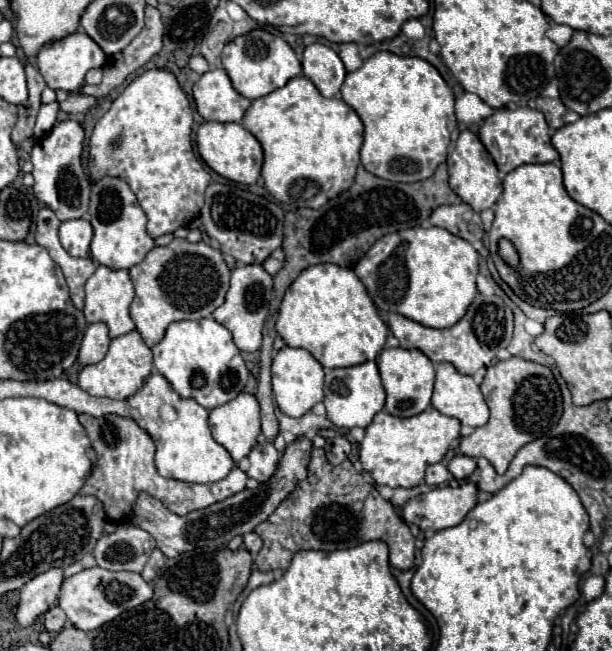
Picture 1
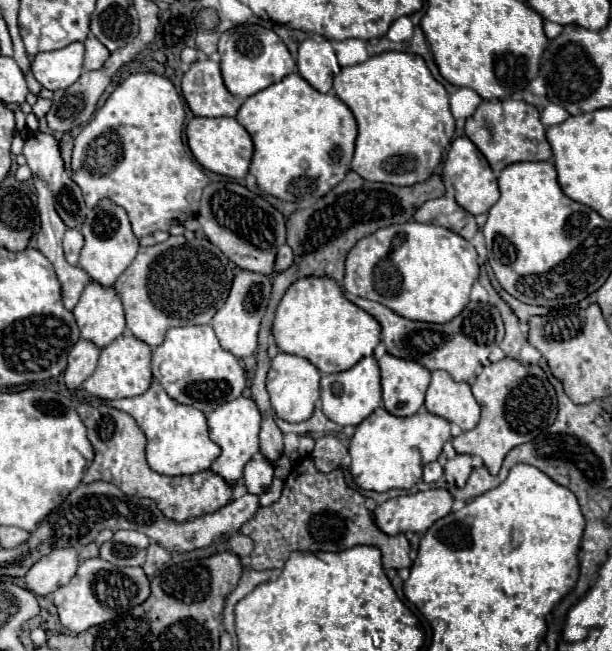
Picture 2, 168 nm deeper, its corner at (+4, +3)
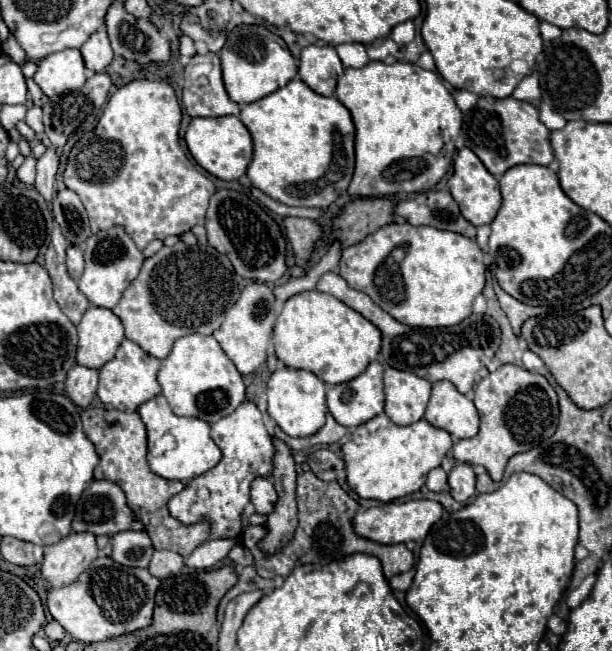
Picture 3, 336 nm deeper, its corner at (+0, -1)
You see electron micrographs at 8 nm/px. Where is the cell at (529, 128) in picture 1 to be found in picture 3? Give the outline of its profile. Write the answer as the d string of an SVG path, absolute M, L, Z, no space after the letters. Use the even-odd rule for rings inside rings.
M480 98L478 104L464 114L464 144L482 160L488 172L500 178L508 168L518 164L542 164L548 166L554 160L550 146L550 130L538 120L538 110L528 102L514 98Z

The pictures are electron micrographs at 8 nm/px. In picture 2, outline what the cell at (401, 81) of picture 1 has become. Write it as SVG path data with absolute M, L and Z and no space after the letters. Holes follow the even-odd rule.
M384 52L372 56L370 60L346 66L334 78L336 96L352 110L358 122L356 152L351 169L368 182L396 184L396 186L414 186L432 176L434 168L440 164L444 148L452 142L454 136L454 118L448 106L448 92L444 86L434 80L422 56L406 52Z

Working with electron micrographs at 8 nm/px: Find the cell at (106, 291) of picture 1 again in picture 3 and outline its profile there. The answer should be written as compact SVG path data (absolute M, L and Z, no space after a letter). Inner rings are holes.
M90 306L78 324L78 336L80 336L80 340L78 340L76 362L82 366L88 366L88 368L100 368L108 360L114 358L116 348L124 340L124 324L118 320L118 316L112 310Z

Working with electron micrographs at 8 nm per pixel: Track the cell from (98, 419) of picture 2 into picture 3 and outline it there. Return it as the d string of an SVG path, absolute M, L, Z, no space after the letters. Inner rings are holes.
M102 406L86 408L82 412L82 424L86 436L96 446L96 452L100 456L98 466L94 468L96 480L110 480L116 482L128 500L128 506L136 512L136 516L146 524L146 532L154 544L156 550L174 550L180 556L190 556L196 546L200 546L210 536L210 522L200 520L198 524L182 524L168 512L168 500L182 492L186 486L182 482L172 482L166 478L156 476L148 462L146 462L146 428L144 422L136 412L122 412L122 410L110 410Z

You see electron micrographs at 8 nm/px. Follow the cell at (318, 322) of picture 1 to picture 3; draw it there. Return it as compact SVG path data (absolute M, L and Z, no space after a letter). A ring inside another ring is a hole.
M310 290L300 292L286 300L276 326L274 326L274 348L278 360L288 368L304 368L314 372L328 384L340 384L362 374L366 366L376 360L382 344L382 334L370 320L338 298Z

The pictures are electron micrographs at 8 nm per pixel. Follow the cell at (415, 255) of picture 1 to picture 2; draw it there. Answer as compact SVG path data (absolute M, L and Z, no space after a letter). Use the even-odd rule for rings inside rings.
M415 221L392 224L364 236L348 252L342 284L346 292L386 304L408 320L444 324L470 302L470 288L478 278L476 258L474 246L448 228Z

